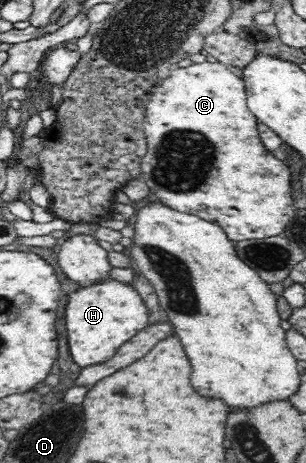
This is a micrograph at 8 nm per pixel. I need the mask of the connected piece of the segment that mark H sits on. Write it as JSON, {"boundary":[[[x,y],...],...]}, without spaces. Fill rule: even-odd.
{"boundary":[[[109,278],[87,288],[79,287],[70,294],[65,316],[69,351],[75,364],[82,369],[113,358],[125,342],[129,342],[148,325],[149,311],[131,284]]]}

